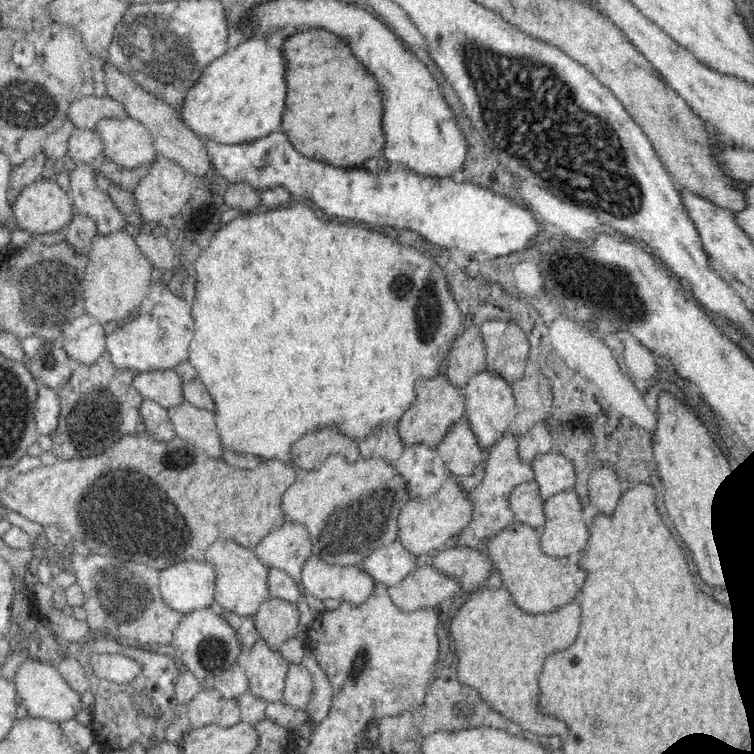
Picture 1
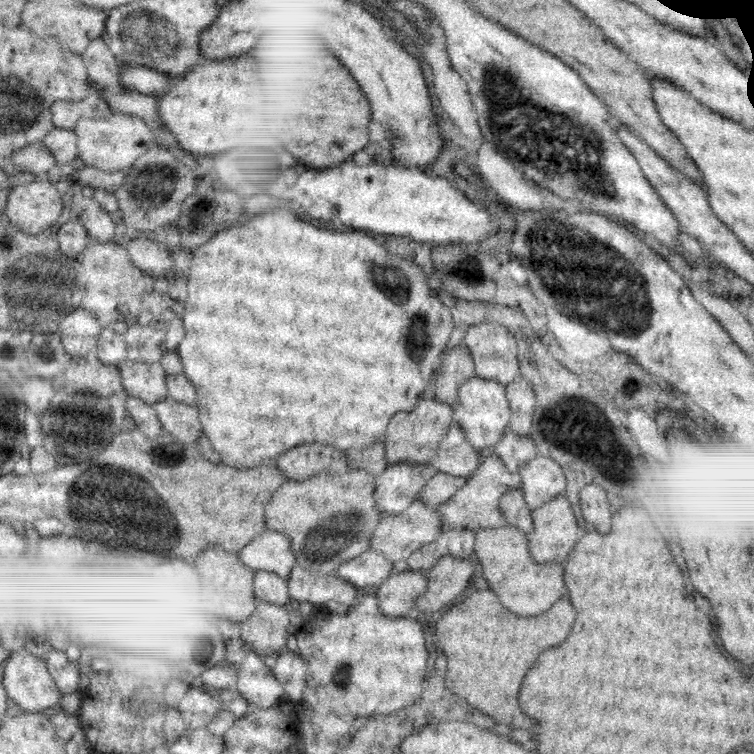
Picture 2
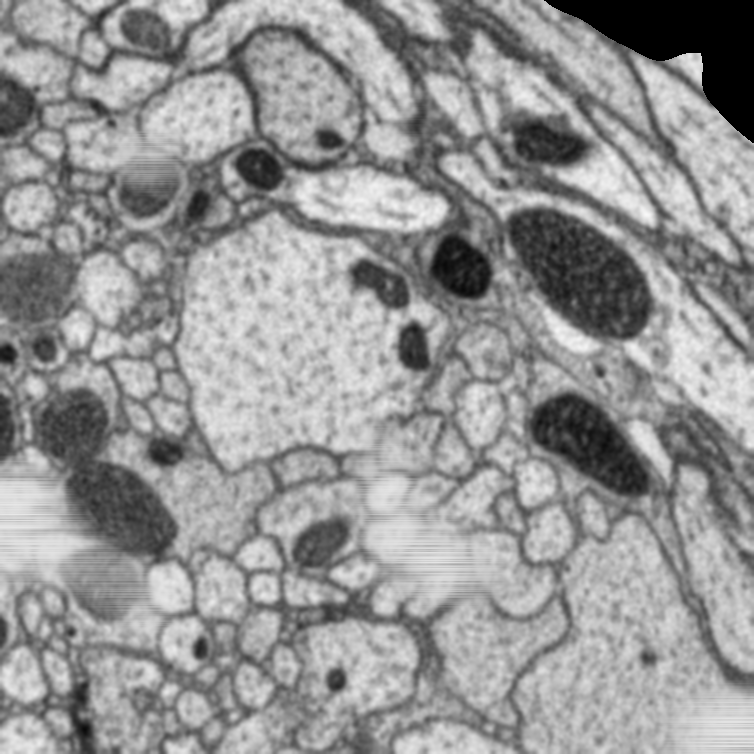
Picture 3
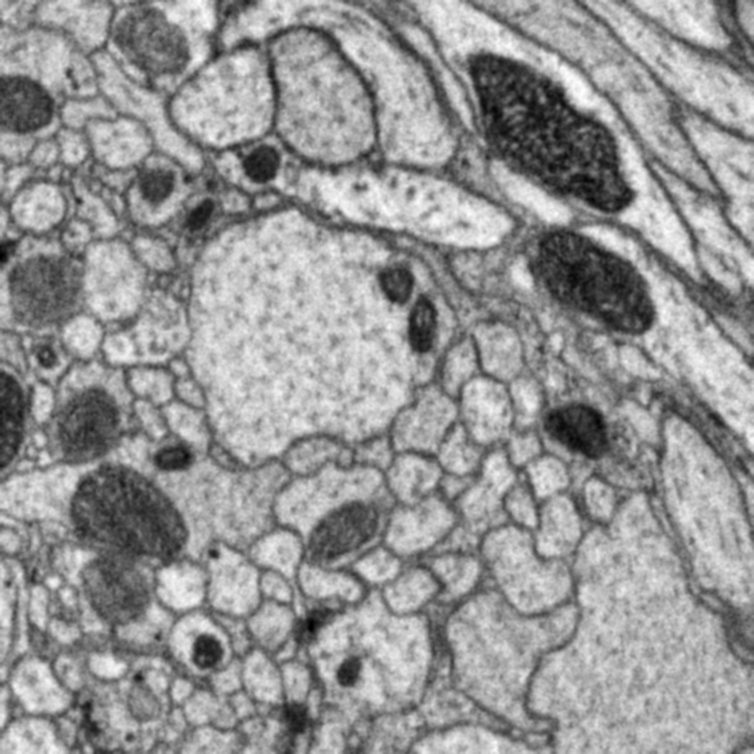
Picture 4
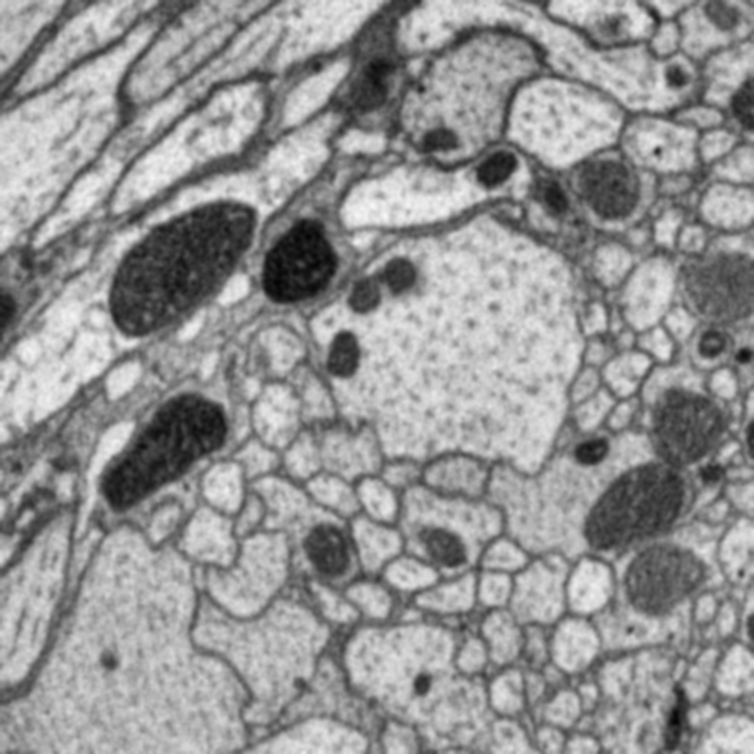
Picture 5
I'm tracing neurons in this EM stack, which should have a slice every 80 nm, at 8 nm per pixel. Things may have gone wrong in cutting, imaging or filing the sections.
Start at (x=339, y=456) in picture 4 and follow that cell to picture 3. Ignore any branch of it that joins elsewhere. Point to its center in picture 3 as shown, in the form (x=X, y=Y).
(x=302, y=465)

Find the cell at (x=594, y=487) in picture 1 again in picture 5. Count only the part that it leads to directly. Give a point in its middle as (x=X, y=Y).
(x=163, y=520)

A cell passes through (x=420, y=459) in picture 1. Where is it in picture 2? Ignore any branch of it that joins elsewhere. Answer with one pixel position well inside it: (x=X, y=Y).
(x=397, y=488)

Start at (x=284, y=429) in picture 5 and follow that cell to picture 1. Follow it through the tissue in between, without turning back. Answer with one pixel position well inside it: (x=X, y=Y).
(x=491, y=406)

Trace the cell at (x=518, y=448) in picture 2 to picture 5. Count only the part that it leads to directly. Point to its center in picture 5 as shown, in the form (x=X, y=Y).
(x=258, y=459)

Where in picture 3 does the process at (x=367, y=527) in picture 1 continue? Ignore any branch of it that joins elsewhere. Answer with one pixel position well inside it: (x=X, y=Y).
(x=318, y=523)

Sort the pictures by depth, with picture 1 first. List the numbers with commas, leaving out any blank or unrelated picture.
1, 4, 2, 3, 5

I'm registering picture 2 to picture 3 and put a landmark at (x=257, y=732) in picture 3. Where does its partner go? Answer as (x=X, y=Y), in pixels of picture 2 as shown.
(x=257, y=732)

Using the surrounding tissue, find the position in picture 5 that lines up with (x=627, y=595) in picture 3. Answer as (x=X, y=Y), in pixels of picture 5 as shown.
(x=126, y=595)

